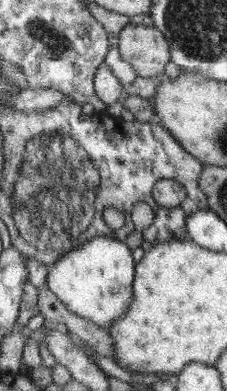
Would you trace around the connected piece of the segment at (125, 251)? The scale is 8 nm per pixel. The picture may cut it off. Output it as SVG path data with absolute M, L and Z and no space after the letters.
M97 237L85 245L65 254L57 263L50 264L46 285L77 316L89 319L110 330L120 318L129 314L136 294L137 264L133 260L133 247L126 241L111 237Z

